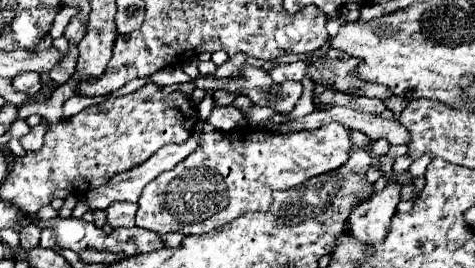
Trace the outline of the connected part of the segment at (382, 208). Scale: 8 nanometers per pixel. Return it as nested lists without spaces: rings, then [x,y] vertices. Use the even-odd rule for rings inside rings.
[[[393,180],[383,190],[375,192],[371,198],[367,198],[365,202],[357,204],[351,210],[347,224],[349,224],[351,234],[357,240],[371,242],[371,244],[383,242],[383,238],[389,230],[391,216],[395,214],[395,208],[401,202],[401,198],[399,198],[401,188],[403,188],[403,184]]]

